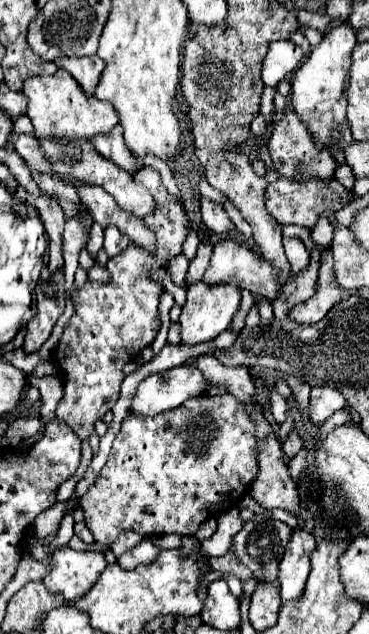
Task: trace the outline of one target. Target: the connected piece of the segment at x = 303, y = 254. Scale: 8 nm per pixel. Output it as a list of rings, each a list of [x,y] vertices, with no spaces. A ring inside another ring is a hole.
[[[299,237],[283,239],[283,247],[285,247],[287,261],[291,265],[291,275],[297,275],[309,267],[309,251]]]

